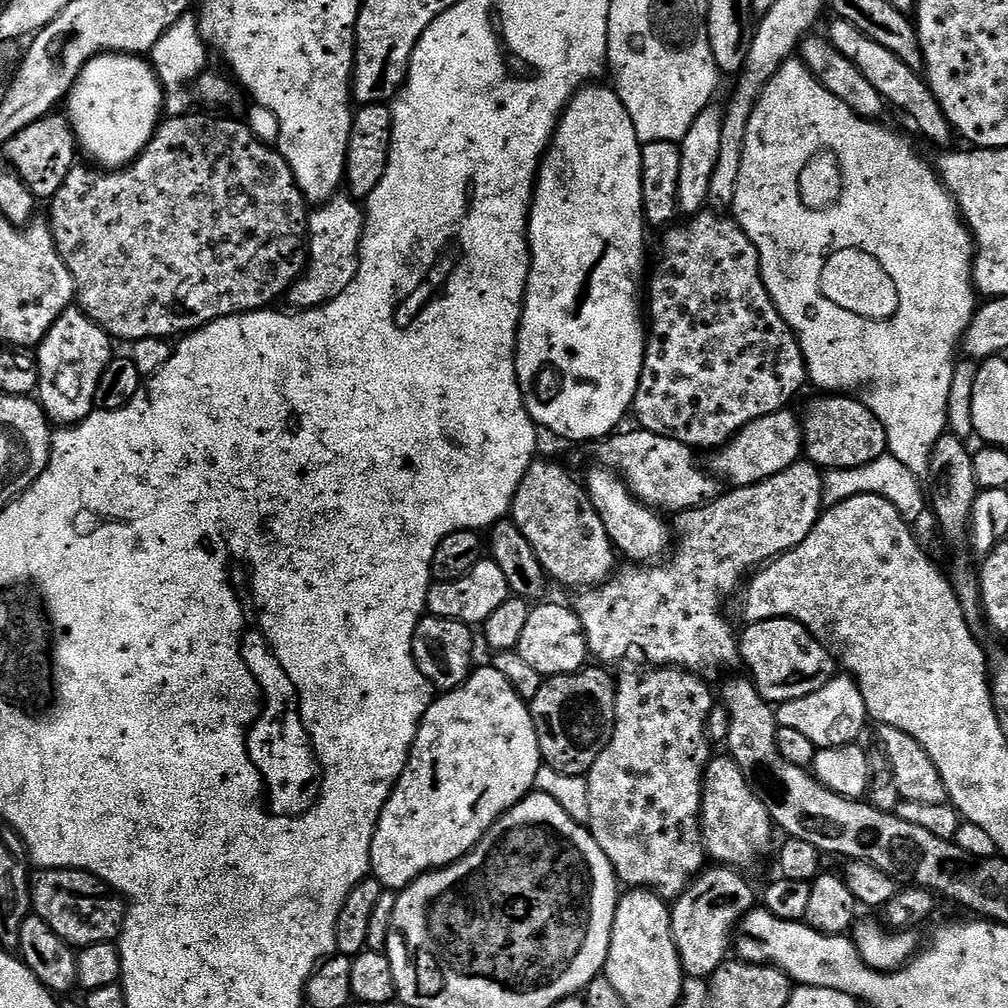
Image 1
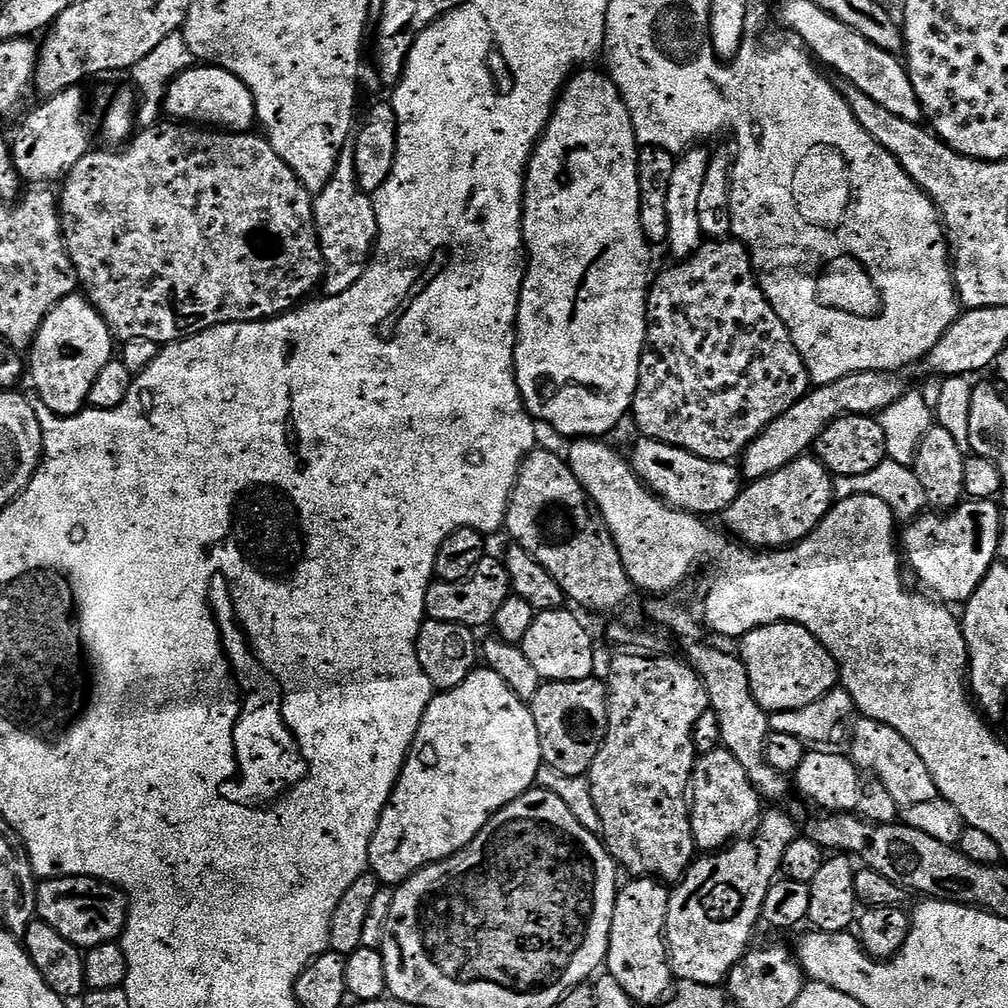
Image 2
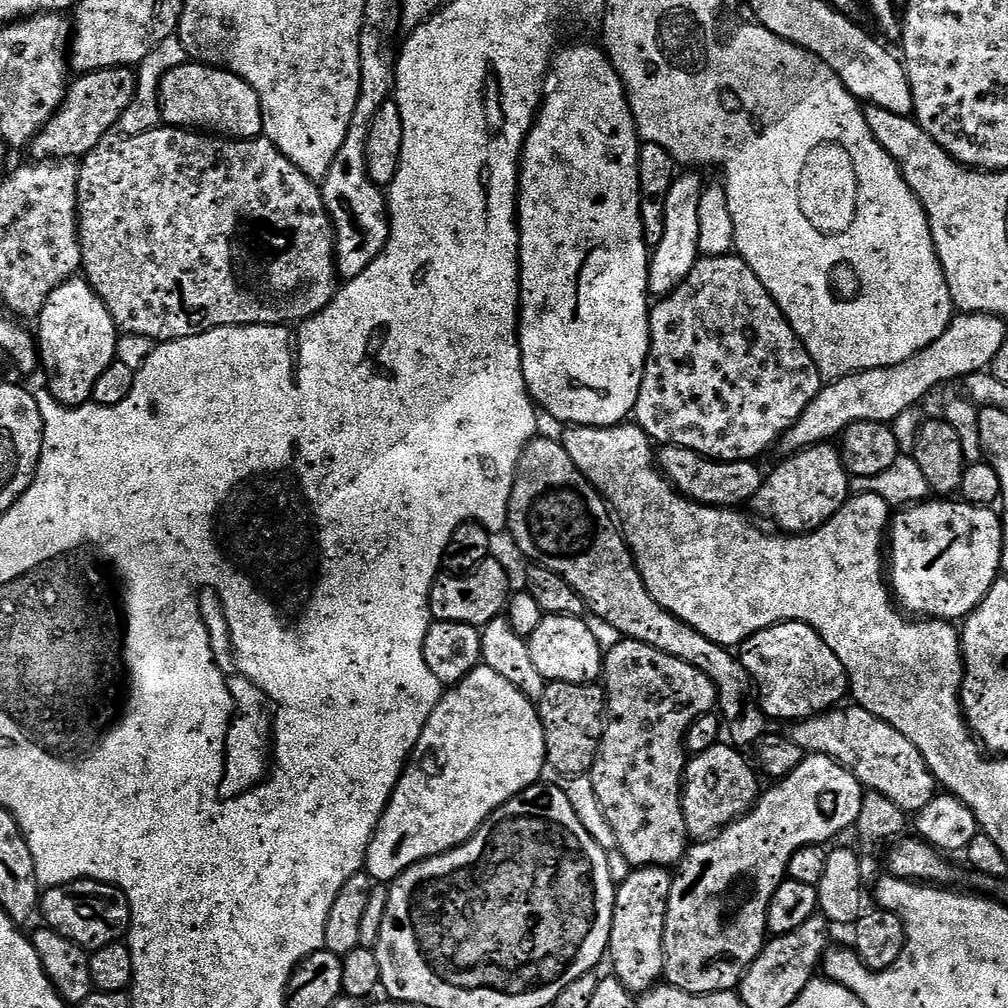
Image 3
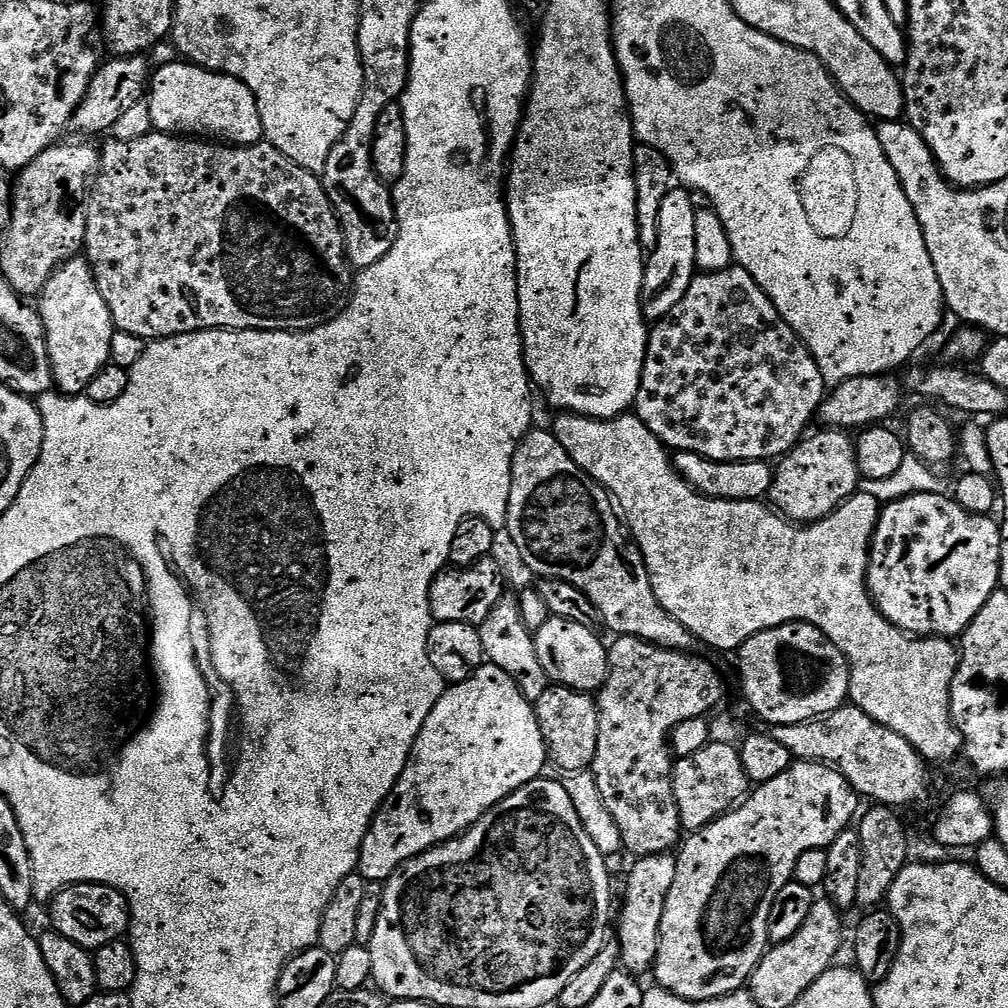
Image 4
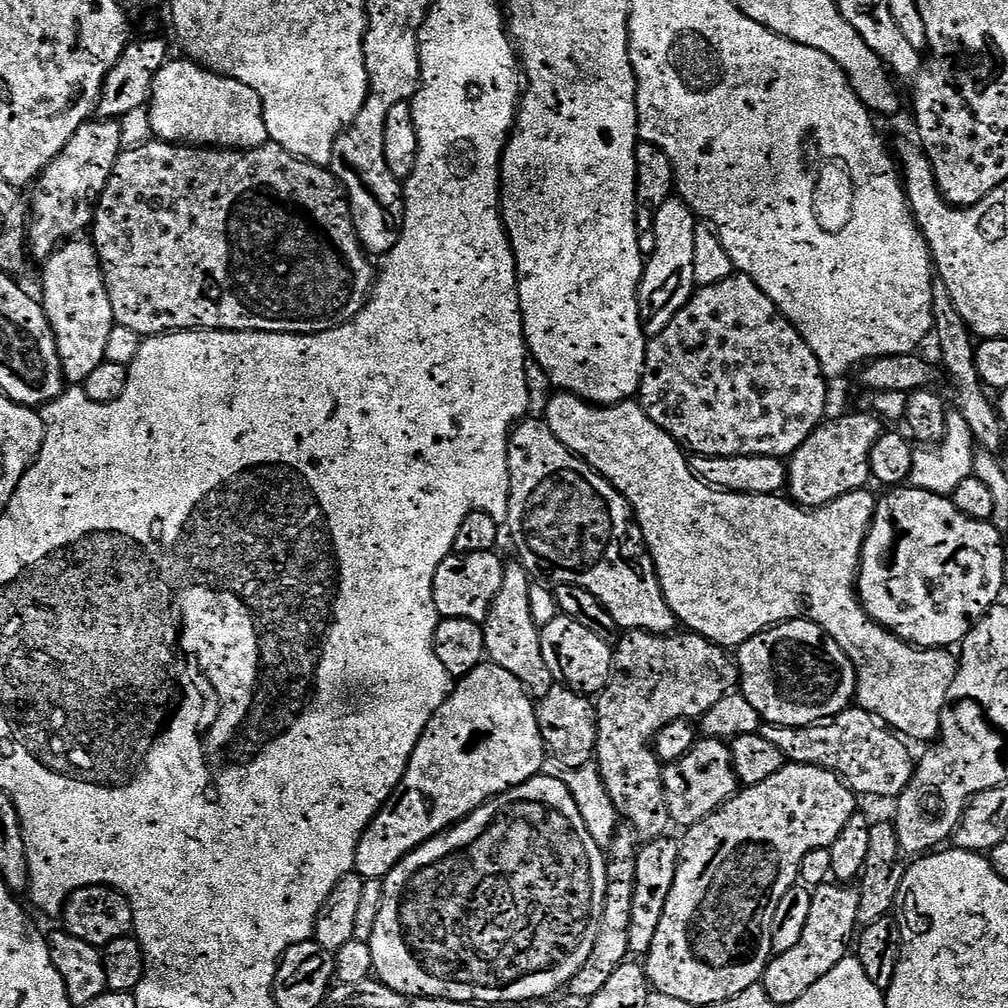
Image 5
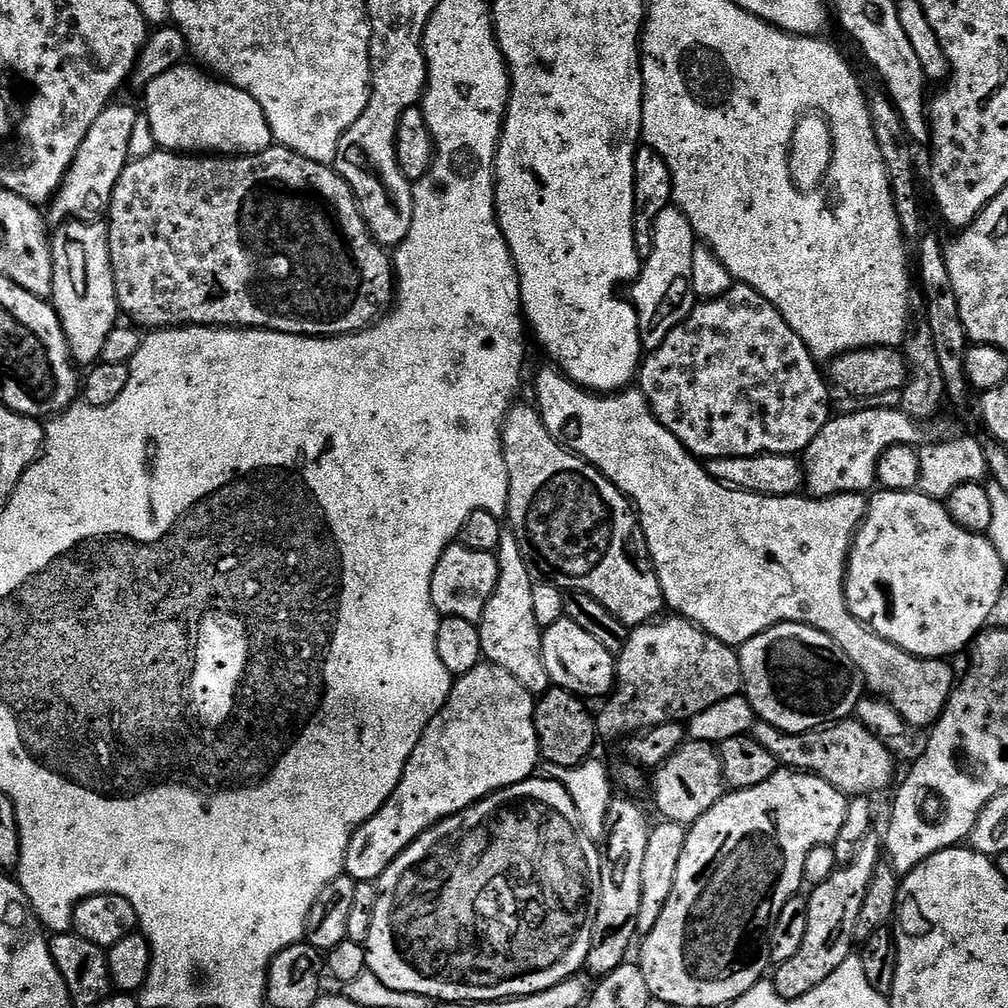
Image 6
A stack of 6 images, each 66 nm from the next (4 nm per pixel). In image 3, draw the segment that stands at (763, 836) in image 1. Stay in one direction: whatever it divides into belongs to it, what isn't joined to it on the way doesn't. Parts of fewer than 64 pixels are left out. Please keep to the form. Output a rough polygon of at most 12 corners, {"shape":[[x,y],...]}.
{"shape":[[721,742],[685,763],[680,801],[693,841],[754,807],[762,787]]}

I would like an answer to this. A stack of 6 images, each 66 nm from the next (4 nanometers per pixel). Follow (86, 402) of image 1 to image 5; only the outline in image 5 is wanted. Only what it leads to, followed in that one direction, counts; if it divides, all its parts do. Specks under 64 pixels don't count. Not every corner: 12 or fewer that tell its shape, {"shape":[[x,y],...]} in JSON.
{"shape":[[61,244],[42,303],[64,379],[104,363],[117,325],[96,245]]}

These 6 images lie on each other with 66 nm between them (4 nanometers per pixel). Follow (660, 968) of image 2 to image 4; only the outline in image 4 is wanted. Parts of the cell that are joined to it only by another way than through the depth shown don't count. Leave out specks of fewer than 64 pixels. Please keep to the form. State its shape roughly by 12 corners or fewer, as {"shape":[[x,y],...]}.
{"shape":[[672,852],[628,872],[614,936],[621,965],[651,973],[662,910],[674,886]]}

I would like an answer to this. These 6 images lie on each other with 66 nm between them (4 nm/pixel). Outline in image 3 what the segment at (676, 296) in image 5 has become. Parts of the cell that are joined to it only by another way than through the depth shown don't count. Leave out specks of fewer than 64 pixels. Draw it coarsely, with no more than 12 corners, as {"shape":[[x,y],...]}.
{"shape":[[681,171],[666,194],[666,231],[648,290],[668,296],[700,256],[705,181]]}

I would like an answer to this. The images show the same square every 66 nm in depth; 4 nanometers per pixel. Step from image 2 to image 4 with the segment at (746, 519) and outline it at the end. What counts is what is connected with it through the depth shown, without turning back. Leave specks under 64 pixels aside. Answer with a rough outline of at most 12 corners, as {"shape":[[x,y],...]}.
{"shape":[[847,431],[805,435],[775,465],[771,507],[815,524],[862,484]]}

